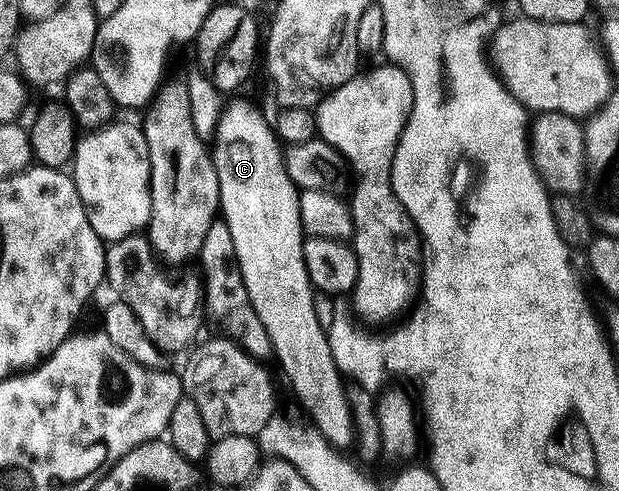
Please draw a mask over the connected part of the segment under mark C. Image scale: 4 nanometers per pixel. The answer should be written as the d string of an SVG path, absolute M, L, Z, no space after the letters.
M235 100L232 104L230 101L224 107L213 140L218 144L213 148L213 159L219 179L221 219L229 226L229 234L233 234L233 246L237 254L241 278L245 278L245 290L249 290L249 302L253 302L253 310L257 310L257 318L261 318L261 326L265 326L265 334L269 334L274 359L279 359L279 368L283 371L292 394L299 399L300 406L307 411L308 418L312 420L310 423L314 431L320 432L324 441L336 450L347 448L350 444L352 447L356 443L355 423L347 401L345 377L333 358L333 350L327 341L326 331L321 326L321 322L317 322L317 310L313 310L316 291L311 287L311 279L305 270L303 257L305 233L301 226L299 209L300 189L295 187L295 183L287 173L281 141L268 119L266 122L262 114L245 100Z

